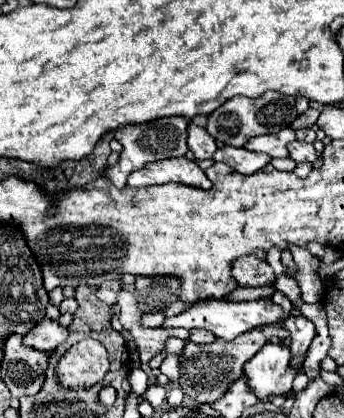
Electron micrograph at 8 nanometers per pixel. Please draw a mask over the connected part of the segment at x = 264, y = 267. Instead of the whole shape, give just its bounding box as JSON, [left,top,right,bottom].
[231,255,275,287]

